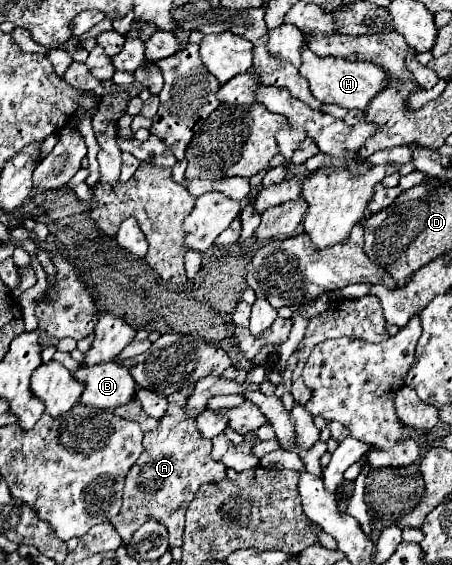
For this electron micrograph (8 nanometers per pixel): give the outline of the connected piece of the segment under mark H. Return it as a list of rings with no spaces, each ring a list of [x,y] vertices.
[[[305,43],[301,49],[301,67],[299,67],[299,75],[305,77],[309,81],[311,93],[315,99],[323,101],[323,103],[337,103],[341,107],[347,109],[367,109],[367,103],[387,85],[387,75],[381,67],[373,65],[373,63],[363,63],[363,61],[347,61],[341,57],[321,57],[315,55],[313,51],[309,51],[309,45]]]

